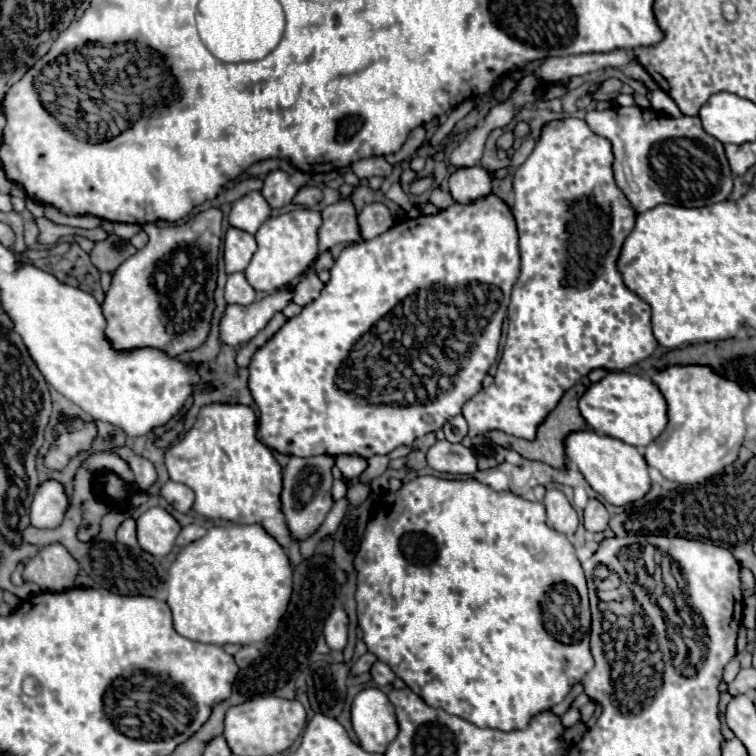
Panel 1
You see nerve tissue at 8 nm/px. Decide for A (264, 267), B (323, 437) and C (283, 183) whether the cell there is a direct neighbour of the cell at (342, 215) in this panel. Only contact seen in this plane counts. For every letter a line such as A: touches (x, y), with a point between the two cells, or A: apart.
A: touches (317, 232)
B: touches (351, 242)
C: apart

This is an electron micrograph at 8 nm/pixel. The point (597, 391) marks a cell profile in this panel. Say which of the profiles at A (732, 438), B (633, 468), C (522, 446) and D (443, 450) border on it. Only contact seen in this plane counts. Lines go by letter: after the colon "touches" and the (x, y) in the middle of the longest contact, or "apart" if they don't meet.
A: touches (667, 413)
B: touches (617, 439)
C: touches (581, 412)
D: apart

